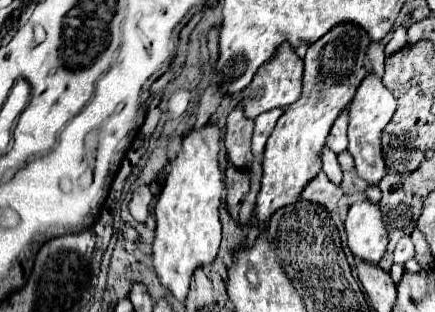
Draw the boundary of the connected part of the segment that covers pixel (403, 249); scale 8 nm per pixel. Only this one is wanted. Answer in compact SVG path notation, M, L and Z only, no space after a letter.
M404 236L398 244L396 244L396 250L394 250L394 262L398 264L404 264L408 260L414 258L414 244L412 244L412 238L410 236Z

